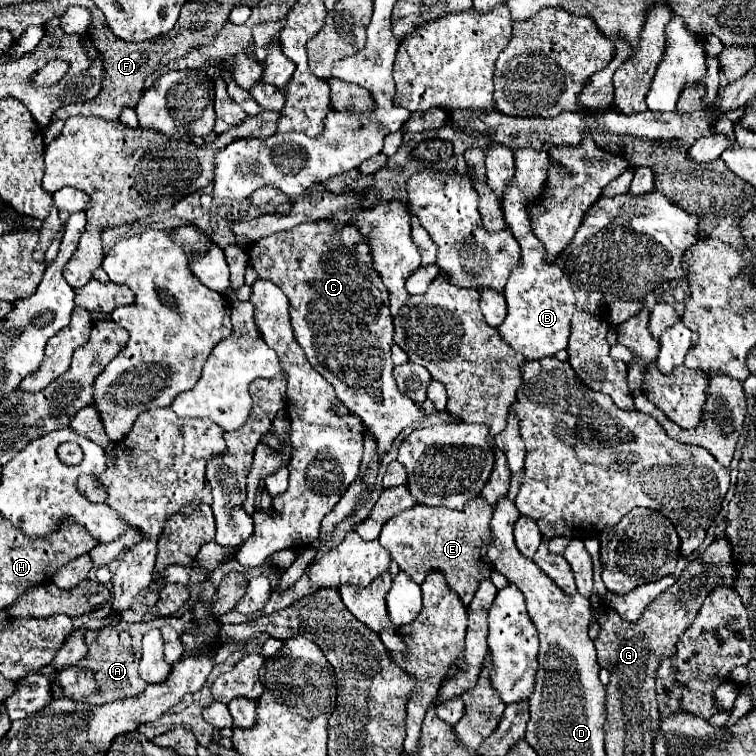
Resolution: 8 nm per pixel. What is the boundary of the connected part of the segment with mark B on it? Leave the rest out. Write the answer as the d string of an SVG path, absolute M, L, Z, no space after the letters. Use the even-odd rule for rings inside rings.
M530 148L516 150L514 158L516 158L516 176L514 182L506 188L502 210L508 228L522 246L522 254L520 254L520 262L512 268L510 278L504 286L508 314L506 320L498 326L498 332L500 338L516 352L524 354L524 358L542 360L546 356L554 356L558 350L564 350L568 346L572 316L576 312L598 316L598 300L606 304L618 298L644 302L644 298L664 280L684 278L686 272L682 268L682 254L686 248L690 248L692 242L702 238L702 234L696 228L696 218L690 218L684 210L678 210L666 196L658 194L656 190L644 196L624 194L614 198L598 198L598 202L594 202L594 206L590 206L590 210L584 214L584 220L578 232L574 234L574 238L570 240L570 244L550 262L544 244L538 242L538 238L530 228L530 206L538 202L538 198L544 194L548 170L554 162L550 160L548 152L536 152ZM518 168L528 168L528 170L518 174Z

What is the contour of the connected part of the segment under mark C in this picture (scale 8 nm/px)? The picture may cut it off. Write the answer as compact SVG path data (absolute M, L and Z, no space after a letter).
M318 220L310 224L298 224L290 230L276 232L272 236L264 236L248 248L252 258L252 268L258 278L270 280L282 288L282 292L290 300L290 318L294 328L296 342L304 348L308 362L320 372L336 390L340 402L348 406L348 410L362 418L364 426L372 432L376 442L378 460L386 456L392 448L392 440L400 434L402 428L424 422L434 414L446 414L448 422L462 422L456 414L450 412L426 412L420 404L414 404L410 398L398 392L396 382L392 378L392 358L390 348L394 344L394 324L390 316L390 294L382 282L382 276L376 272L370 246L362 238L360 228L350 222L336 220Z

